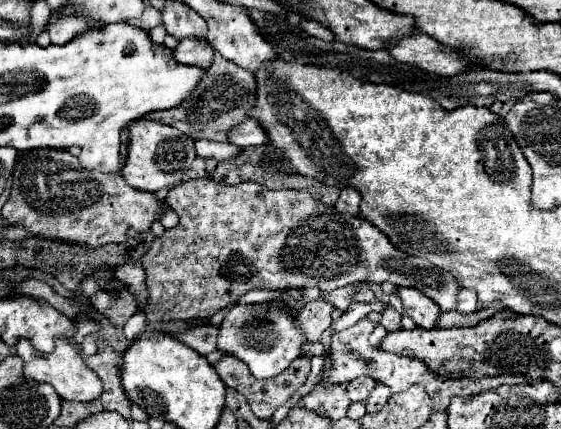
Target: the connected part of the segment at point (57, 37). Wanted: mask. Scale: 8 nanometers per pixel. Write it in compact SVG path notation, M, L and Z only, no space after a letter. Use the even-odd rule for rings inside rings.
M69 17L69 19L61 19L61 21L57 21L55 25L51 25L47 31L49 31L49 35L51 35L51 43L67 43L67 41L71 41L81 29L85 31L85 29L89 29L89 27L101 27L99 23L85 23L85 21L81 21L79 17Z

